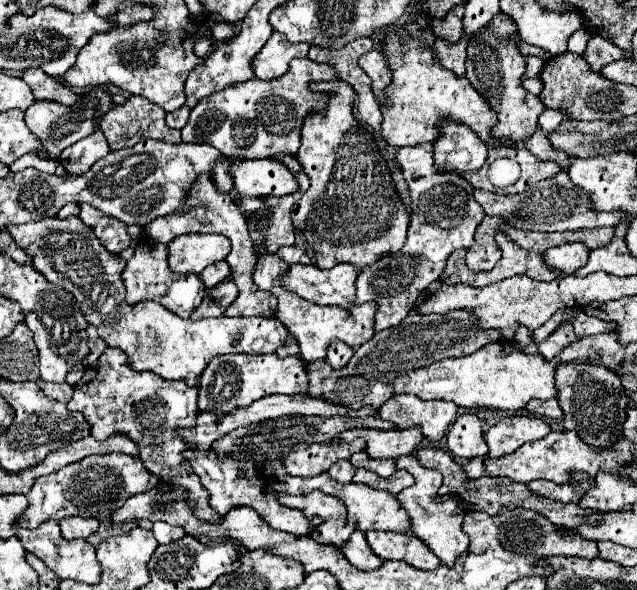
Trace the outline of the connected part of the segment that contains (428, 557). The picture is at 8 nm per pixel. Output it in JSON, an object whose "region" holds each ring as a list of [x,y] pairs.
{"region":[[[369,530],[365,536],[371,550],[381,560],[401,560],[419,570],[433,570],[441,564],[437,556],[433,556],[433,552],[429,552],[429,548],[425,548],[425,544],[421,544],[413,534],[405,536],[399,532]]]}

